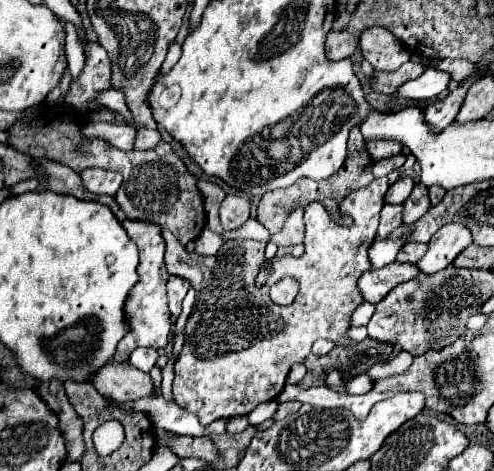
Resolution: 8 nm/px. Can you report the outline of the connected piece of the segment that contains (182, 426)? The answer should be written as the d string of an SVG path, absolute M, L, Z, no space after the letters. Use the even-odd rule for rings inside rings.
M146 397L146 399L138 399L127 403L115 404L123 409L132 409L142 411L146 415L150 415L154 427L176 433L176 435L190 435L190 437L200 437L205 435L220 435L226 431L225 419L219 419L208 427L200 427L198 419L188 413L186 409L178 407L174 401L168 401L164 397Z

